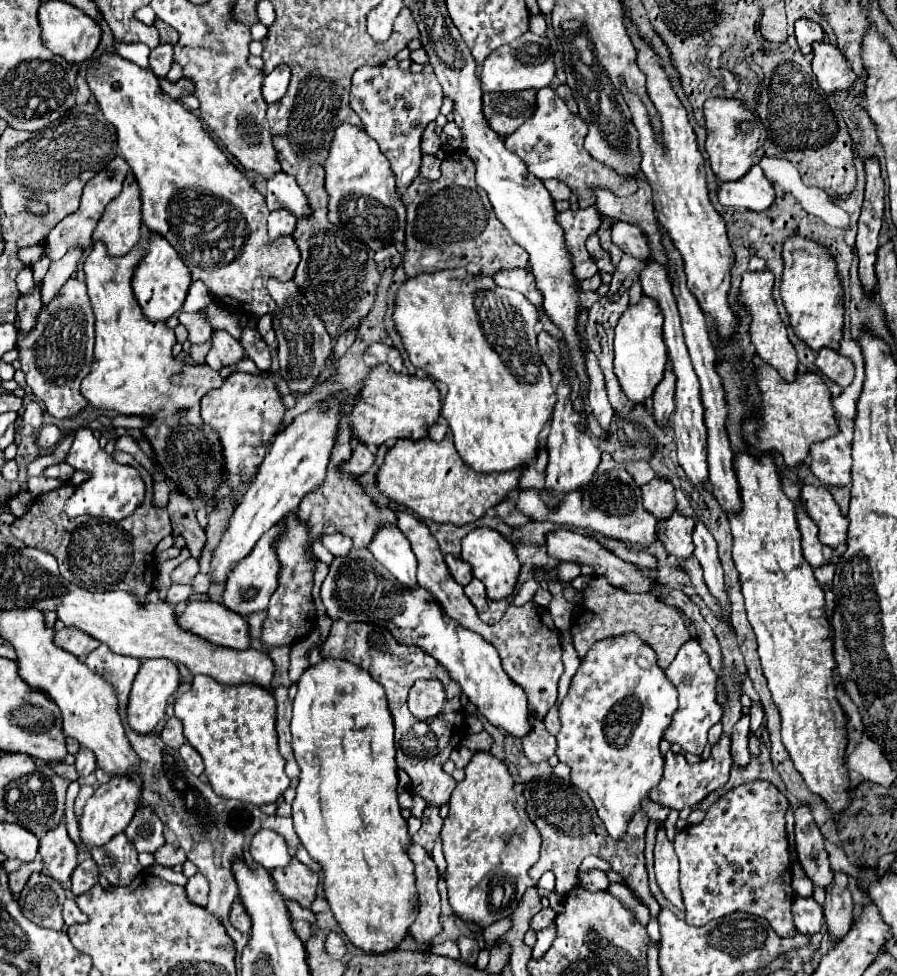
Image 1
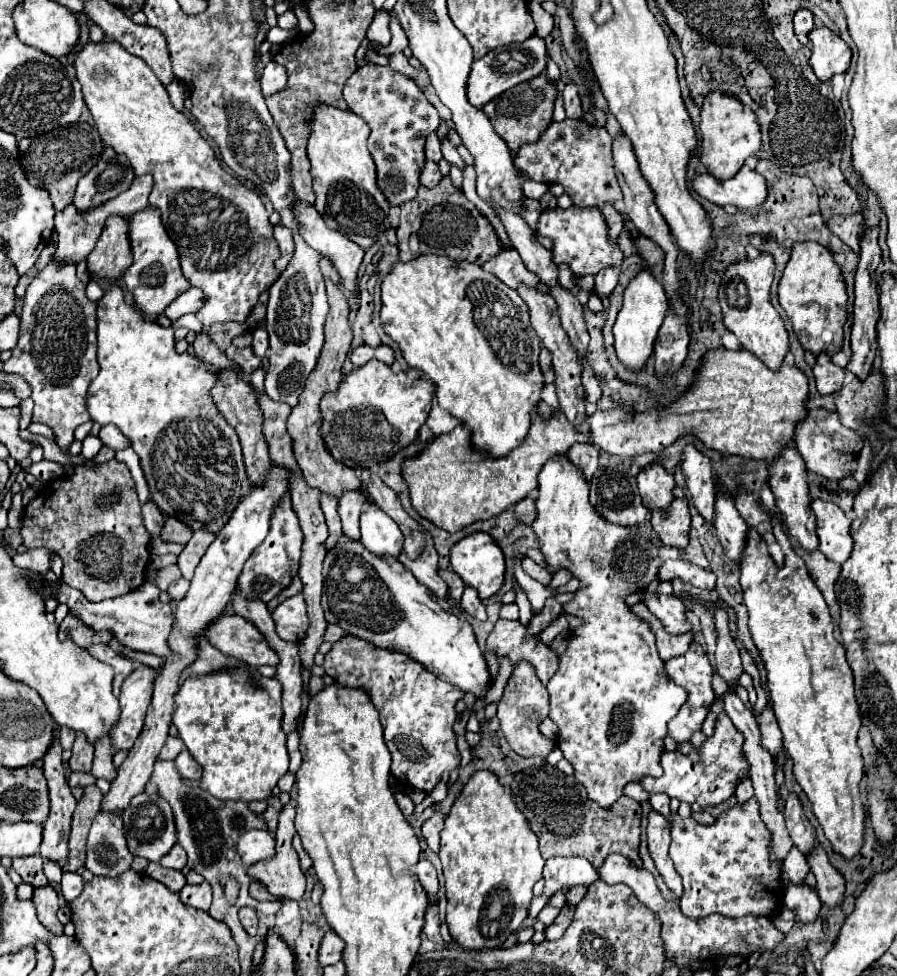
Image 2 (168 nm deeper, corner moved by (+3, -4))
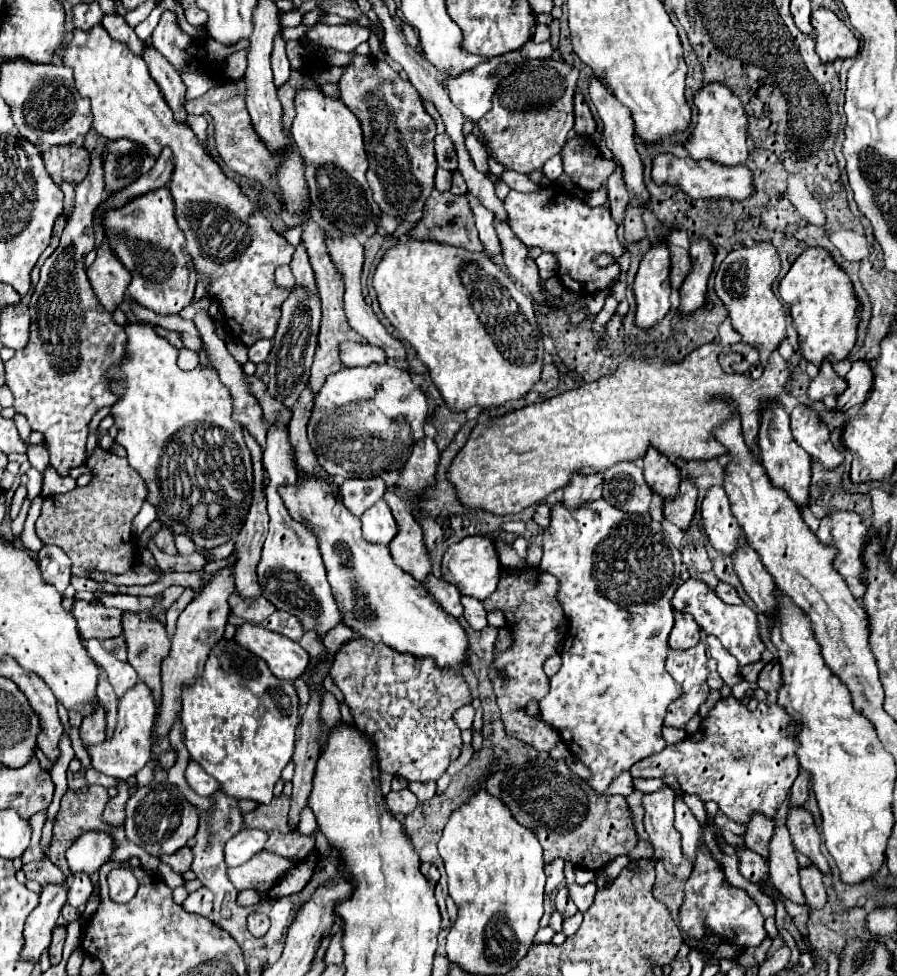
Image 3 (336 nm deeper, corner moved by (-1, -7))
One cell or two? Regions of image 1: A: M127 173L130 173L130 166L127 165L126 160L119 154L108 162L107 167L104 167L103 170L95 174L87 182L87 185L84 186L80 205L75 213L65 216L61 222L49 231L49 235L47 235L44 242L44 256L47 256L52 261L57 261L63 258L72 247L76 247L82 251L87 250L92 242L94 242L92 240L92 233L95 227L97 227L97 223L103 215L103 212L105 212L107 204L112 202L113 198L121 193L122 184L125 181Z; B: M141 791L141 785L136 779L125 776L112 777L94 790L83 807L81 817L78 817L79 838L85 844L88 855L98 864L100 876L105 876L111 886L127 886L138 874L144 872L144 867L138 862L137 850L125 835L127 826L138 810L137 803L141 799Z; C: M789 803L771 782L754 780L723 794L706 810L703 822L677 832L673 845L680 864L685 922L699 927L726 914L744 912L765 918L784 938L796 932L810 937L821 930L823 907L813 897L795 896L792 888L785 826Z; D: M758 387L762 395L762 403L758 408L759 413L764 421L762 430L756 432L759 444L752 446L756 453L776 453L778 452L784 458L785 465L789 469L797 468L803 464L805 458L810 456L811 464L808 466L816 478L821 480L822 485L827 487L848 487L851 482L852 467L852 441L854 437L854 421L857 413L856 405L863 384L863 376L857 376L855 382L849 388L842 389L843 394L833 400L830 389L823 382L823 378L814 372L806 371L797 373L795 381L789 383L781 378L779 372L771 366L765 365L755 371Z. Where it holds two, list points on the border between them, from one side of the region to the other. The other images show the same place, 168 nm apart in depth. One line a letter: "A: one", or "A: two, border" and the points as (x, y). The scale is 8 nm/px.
A: one
B: two, border (124, 833), (117, 833), (103, 845), (93, 846), (89, 851)
C: two, border (795, 896), (791, 904), (791, 918), (797, 931)
D: two, border (833, 404), (837, 431), (822, 441), (816, 441), (809, 448), (810, 455)

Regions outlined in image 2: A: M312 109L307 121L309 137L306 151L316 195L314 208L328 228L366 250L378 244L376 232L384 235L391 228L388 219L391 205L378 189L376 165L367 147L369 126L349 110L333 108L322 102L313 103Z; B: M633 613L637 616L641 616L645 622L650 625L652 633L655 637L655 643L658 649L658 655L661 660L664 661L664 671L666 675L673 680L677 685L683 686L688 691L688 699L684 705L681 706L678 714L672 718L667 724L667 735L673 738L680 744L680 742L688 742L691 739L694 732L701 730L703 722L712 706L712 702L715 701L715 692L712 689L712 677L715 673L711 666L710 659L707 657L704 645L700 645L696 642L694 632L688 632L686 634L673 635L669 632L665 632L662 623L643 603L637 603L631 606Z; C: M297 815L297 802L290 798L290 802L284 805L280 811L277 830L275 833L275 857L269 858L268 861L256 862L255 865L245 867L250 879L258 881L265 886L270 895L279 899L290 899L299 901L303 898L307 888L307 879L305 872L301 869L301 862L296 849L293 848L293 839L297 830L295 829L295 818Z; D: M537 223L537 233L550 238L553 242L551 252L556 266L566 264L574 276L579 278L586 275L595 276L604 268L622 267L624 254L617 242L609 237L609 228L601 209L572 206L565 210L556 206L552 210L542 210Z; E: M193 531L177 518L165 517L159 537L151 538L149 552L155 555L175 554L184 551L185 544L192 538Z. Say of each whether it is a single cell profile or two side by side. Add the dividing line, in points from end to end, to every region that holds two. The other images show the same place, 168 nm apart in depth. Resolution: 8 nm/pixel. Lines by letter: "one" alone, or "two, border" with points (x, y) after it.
A: one
B: two, border (693, 639), (683, 653), (669, 657), (664, 661)
C: one
D: one
E: two, border (159, 536), (163, 541), (184, 545)

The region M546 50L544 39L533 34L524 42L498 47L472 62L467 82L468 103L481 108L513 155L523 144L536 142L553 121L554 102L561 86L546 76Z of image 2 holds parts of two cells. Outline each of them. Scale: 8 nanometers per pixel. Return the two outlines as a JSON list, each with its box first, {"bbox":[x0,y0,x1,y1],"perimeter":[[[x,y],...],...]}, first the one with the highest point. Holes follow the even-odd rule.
[{"bbox":[467,34,547,108],"perimeter":[[[533,34],[524,42],[498,47],[480,59],[473,59],[467,82],[468,103],[476,108],[484,107],[493,98],[505,91],[545,73],[547,66],[547,47],[543,38]]]},{"bbox":[481,73,560,155],"perimeter":[[[542,73],[530,80],[520,82],[520,85],[493,98],[481,110],[490,119],[496,134],[504,140],[512,154],[516,155],[523,144],[536,142],[546,131],[549,123],[552,123],[554,102],[556,102],[560,88],[560,84],[552,82],[546,73]]]}]

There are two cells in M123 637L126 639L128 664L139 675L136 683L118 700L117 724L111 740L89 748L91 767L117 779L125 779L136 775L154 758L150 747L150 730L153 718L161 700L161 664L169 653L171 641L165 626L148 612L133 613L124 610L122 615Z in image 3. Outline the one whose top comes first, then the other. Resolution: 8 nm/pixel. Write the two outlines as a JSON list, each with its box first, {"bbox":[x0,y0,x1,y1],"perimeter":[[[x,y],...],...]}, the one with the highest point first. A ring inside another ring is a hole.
[{"bbox":[122,610,171,706],"perimeter":[[[124,610],[122,615],[123,637],[126,639],[128,664],[136,670],[139,680],[144,681],[150,687],[154,695],[156,706],[160,706],[161,700],[161,664],[169,653],[171,641],[166,633],[165,626],[152,617],[148,612],[133,613]]]},{"bbox":[88,680,158,780],"perimeter":[[[142,680],[128,689],[118,702],[117,724],[111,740],[105,740],[100,745],[93,745],[88,752],[93,769],[104,775],[127,780],[154,758],[150,747],[150,730],[158,706],[150,687]]]}]

